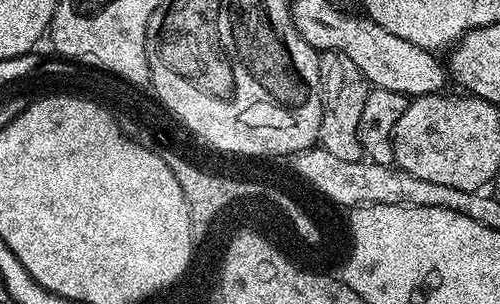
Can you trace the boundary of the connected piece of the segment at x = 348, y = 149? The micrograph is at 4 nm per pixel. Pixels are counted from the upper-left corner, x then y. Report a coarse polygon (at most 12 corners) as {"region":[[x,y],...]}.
{"region":[[323,51],[320,146],[345,161],[372,86],[343,52]]}

